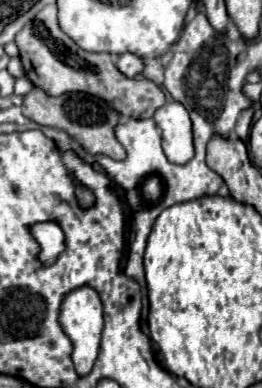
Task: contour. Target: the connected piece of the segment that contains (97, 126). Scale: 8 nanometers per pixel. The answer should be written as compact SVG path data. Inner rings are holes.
M34 88L24 96L22 112L26 118L42 124L52 126L58 130L64 130L68 136L72 136L88 154L104 154L114 160L124 160L126 150L118 142L114 128L120 124L120 112L112 108L108 102L104 102L98 96L88 96L86 92L74 92L64 96L48 96L42 88Z

